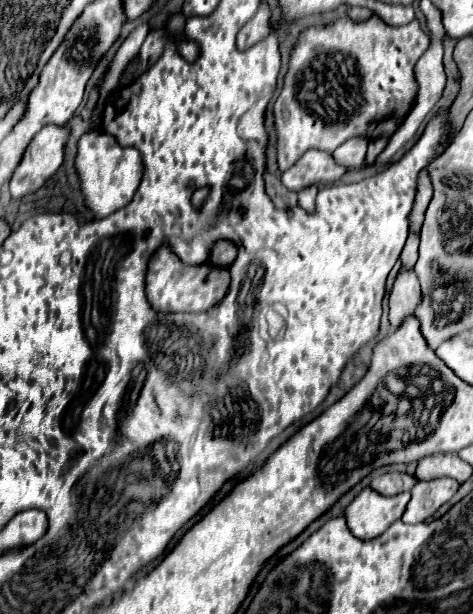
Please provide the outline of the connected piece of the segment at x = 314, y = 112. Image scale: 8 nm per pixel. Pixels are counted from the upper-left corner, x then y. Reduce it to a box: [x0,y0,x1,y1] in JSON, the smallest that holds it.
[274,16,430,170]

